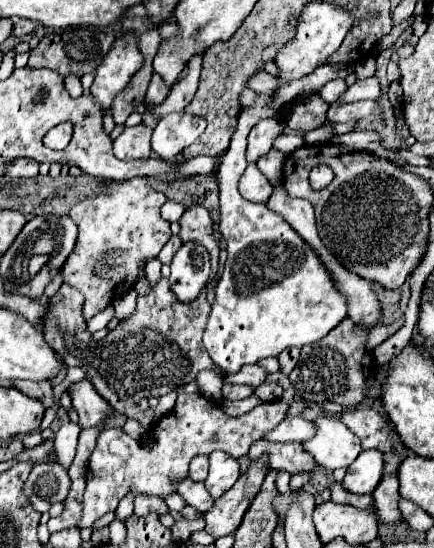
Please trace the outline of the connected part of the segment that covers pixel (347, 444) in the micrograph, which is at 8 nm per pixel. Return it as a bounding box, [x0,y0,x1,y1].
[302,413,360,469]

